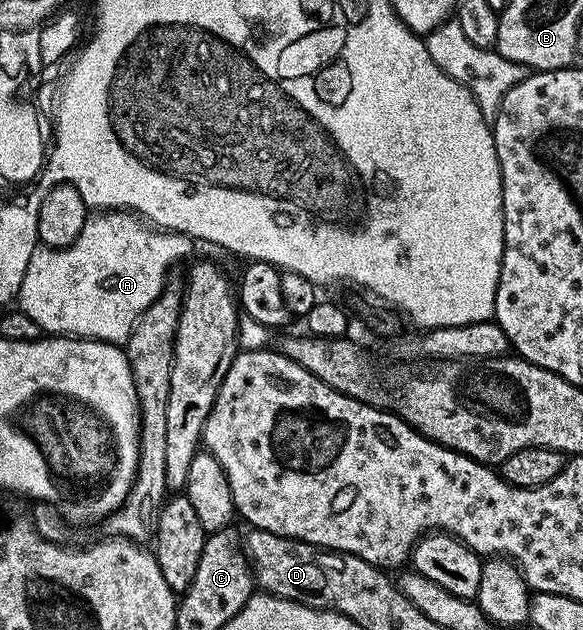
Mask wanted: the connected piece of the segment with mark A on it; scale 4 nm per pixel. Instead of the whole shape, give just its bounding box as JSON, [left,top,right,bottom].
[18,183,194,345]

